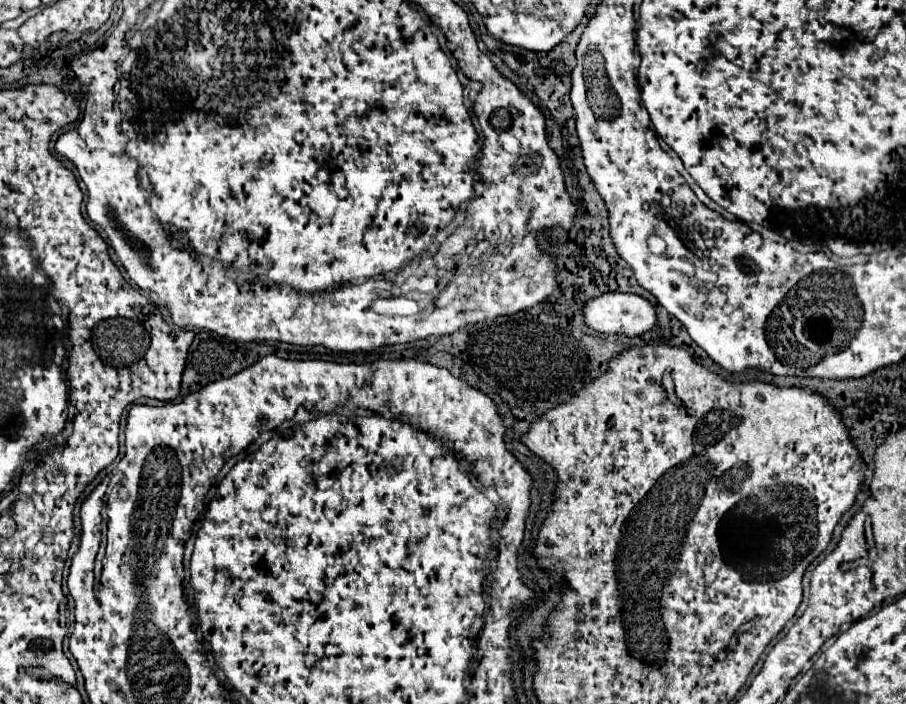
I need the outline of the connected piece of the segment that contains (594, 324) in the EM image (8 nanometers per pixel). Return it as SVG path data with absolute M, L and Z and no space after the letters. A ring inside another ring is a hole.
M620 291L590 299L582 307L582 315L584 323L600 333L624 333L636 337L656 325L656 311L644 297Z

